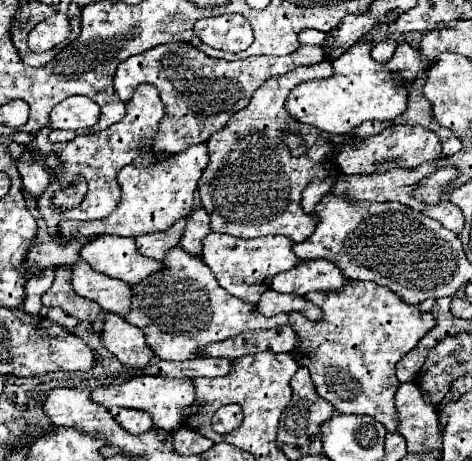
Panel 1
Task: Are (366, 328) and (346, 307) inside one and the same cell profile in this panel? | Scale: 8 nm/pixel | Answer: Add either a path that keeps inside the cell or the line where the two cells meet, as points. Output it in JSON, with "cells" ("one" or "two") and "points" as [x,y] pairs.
{"cells":"one","points":[[356,320]]}

